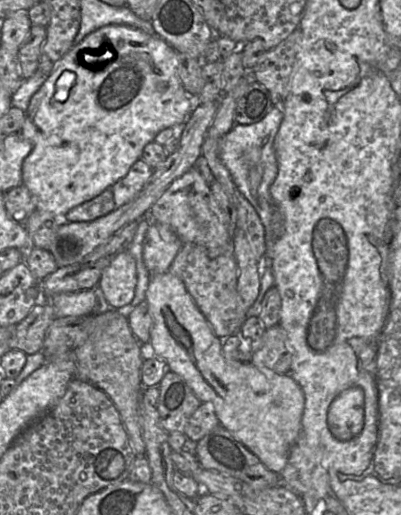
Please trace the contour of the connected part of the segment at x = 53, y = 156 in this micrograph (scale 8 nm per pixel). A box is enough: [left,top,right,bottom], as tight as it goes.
[20,24,199,218]

